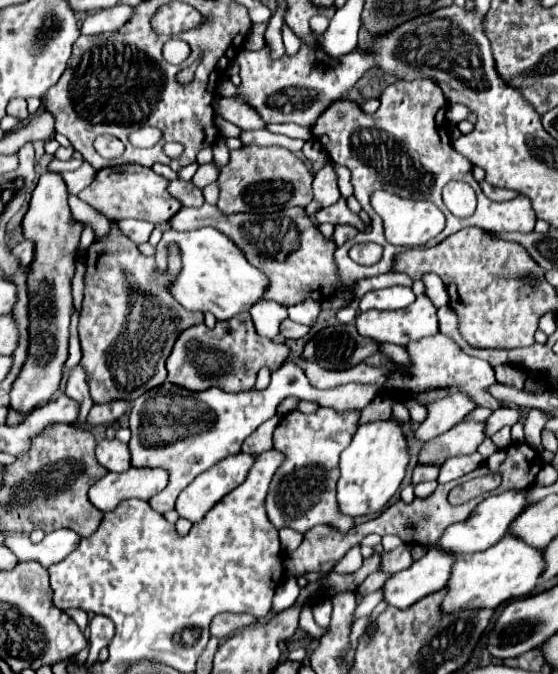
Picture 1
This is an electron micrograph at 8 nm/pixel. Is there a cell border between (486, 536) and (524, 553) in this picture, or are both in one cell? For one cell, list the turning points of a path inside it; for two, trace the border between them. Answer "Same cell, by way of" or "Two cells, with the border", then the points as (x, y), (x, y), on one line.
Two cells, with the border (458, 556), (487, 550), (509, 533)

